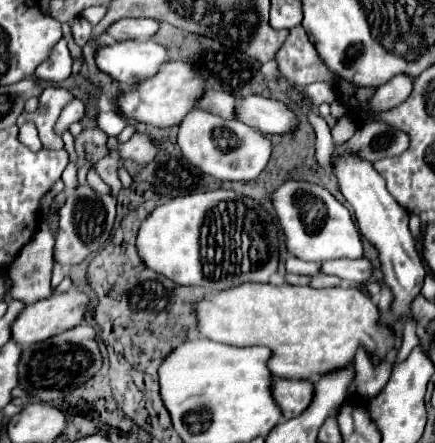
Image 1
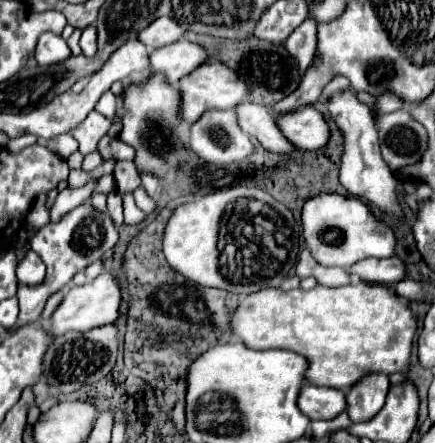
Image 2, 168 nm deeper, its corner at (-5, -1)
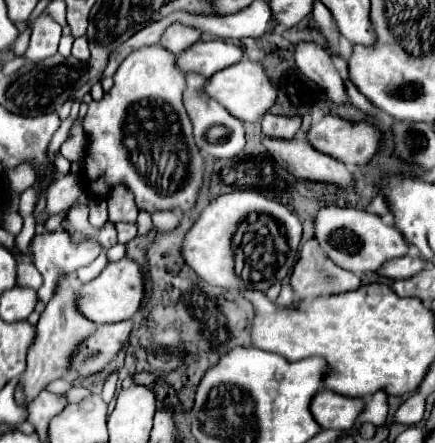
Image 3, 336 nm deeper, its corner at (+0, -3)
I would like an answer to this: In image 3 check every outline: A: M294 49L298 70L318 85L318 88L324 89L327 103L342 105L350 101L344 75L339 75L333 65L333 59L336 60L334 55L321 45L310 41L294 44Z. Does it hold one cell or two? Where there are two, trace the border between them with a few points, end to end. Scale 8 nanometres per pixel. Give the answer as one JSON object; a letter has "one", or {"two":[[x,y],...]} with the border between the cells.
{"A":"one"}

